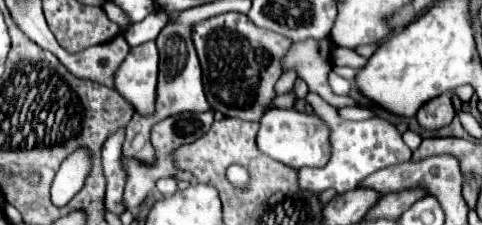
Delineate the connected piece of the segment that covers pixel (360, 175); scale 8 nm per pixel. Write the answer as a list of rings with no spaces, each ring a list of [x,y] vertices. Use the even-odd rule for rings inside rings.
[[[308,92],[304,100],[314,108],[314,114],[318,114],[328,124],[332,156],[330,156],[328,164],[322,168],[298,170],[298,184],[302,186],[302,190],[310,190],[314,194],[320,194],[328,188],[334,188],[338,194],[342,194],[342,192],[354,190],[360,180],[374,174],[376,170],[382,170],[386,166],[394,166],[394,164],[402,164],[402,162],[410,160],[412,150],[404,144],[402,136],[398,134],[398,130],[390,122],[386,122],[382,118],[348,122],[348,120],[342,120],[338,116],[338,110],[332,104],[324,102],[318,94]]]

